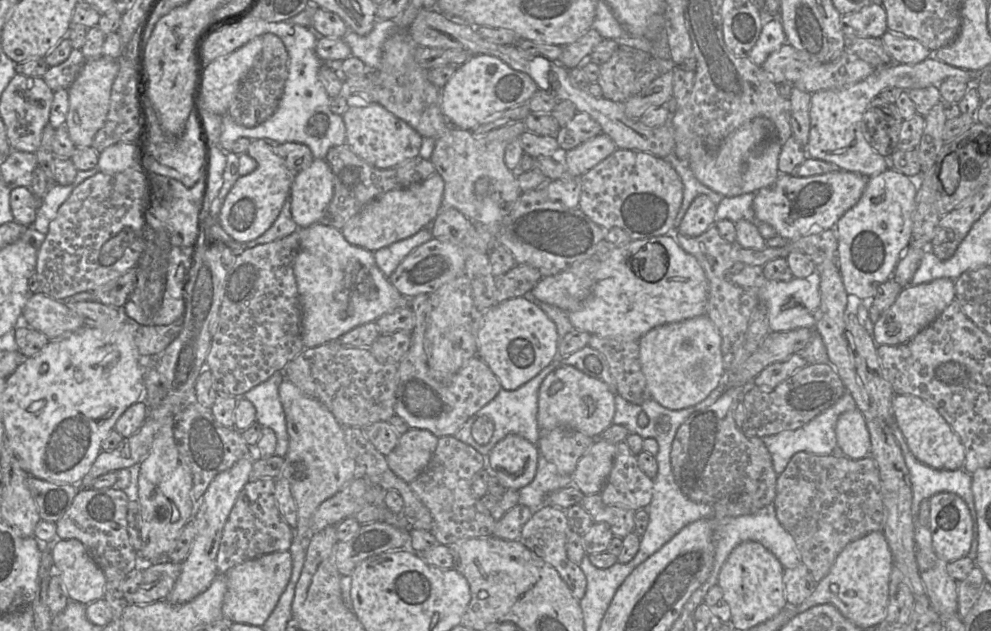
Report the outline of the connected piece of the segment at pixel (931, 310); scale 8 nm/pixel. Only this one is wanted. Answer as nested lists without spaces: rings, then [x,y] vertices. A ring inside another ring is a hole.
[[[938,278],[919,285],[910,284],[900,292],[894,304],[886,310],[874,325],[873,339],[880,345],[901,345],[911,340],[930,325],[955,299],[954,281]]]

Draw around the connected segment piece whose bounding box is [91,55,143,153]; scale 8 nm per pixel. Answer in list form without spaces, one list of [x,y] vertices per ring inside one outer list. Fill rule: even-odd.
[[[120,55],[119,71],[113,82],[110,106],[103,127],[96,133],[91,147],[98,153],[118,142],[134,143],[142,125],[142,107],[136,96],[136,60]]]

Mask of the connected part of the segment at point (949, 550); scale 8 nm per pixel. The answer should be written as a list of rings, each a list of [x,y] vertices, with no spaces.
[[[941,492],[929,499],[930,526],[935,554],[949,563],[968,555],[973,521],[965,501],[954,493]]]

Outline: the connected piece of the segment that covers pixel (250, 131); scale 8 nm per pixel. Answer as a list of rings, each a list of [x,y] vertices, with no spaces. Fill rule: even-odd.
[[[288,21],[269,22],[267,32],[277,35],[283,41],[289,56],[289,73],[278,108],[269,119],[253,128],[241,126],[229,115],[224,115],[220,147],[229,151],[239,138],[263,139],[272,144],[296,142],[309,147],[315,159],[325,159],[331,147],[346,144],[346,127],[342,116],[331,112],[330,97],[318,78],[318,72],[323,65],[340,72],[343,61],[321,60],[317,56],[315,47],[322,36],[317,36],[311,28]]]

